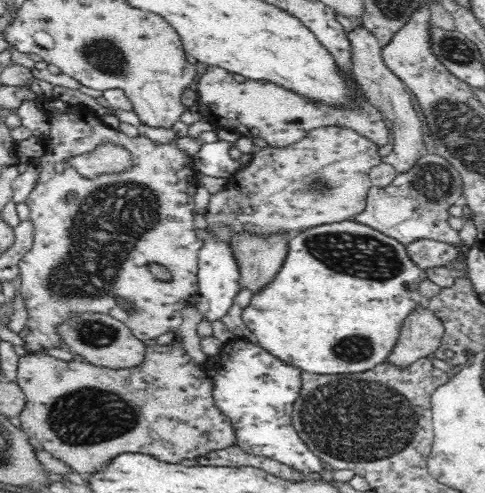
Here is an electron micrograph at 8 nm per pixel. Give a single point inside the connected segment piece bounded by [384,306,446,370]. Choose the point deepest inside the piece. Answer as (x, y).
(422, 335)

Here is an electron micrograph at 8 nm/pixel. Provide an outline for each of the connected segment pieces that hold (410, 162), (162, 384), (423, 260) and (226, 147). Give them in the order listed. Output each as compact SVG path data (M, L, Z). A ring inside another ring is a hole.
M364 28L350 32L352 38L352 46L356 48L356 80L364 92L364 96L372 102L372 106L386 118L392 122L392 130L390 136L394 138L394 150L390 152L390 156L382 158L382 164L392 164L400 174L408 174L412 170L416 170L416 166L420 164L420 158L426 154L426 144L424 144L424 130L422 130L422 122L418 118L418 112L412 106L412 98L404 88L404 80L398 78L386 64L384 60L384 52L382 52L382 44Z
M180 342L166 348L148 348L144 364L134 370L110 370L78 360L62 362L40 354L18 356L16 386L28 402L20 414L20 428L30 438L36 438L48 454L64 460L82 476L102 472L120 454L146 454L166 466L178 466L182 460L198 460L234 446L232 428L214 406L210 374L194 364Z
M418 238L414 242L408 242L408 254L424 270L430 266L446 264L448 260L450 262L458 260L456 250L452 246L446 246L442 242L434 242L434 240L426 240L426 238Z
M214 130L220 136L220 142L212 142L212 144L202 144L194 156L194 162L198 166L198 170L210 178L230 178L236 170L240 170L242 162L234 160L228 152L232 148L232 144L240 138L238 134L226 132L226 130Z

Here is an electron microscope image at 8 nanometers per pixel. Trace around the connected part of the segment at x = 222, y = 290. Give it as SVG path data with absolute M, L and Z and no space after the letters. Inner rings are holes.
M208 242L200 254L202 262L200 262L200 290L198 290L198 298L194 302L194 308L202 314L202 320L210 322L216 326L216 322L224 322L224 318L228 318L228 314L234 308L234 302L240 294L236 280L238 280L238 270L232 262L232 254L230 254L230 246L220 246L216 242Z

